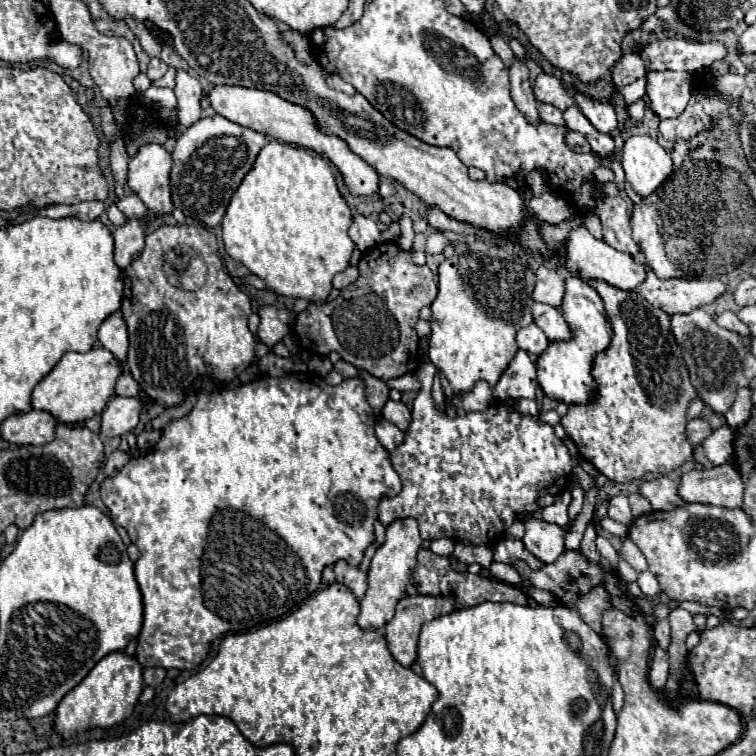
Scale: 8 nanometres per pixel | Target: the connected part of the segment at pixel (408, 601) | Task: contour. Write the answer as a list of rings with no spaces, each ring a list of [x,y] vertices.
[[[406,596],[398,602],[392,622],[386,624],[386,640],[392,656],[402,666],[416,660],[416,644],[420,628],[426,620],[446,616],[456,610],[454,596]]]

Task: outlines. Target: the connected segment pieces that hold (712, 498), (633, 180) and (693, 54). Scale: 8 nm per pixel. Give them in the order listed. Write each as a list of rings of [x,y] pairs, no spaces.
[[[734,464],[714,466],[710,470],[690,470],[680,480],[680,496],[686,502],[700,502],[700,504],[714,504],[724,508],[742,508],[744,502],[744,478],[736,472]]]
[[[638,134],[624,142],[622,168],[632,188],[648,196],[672,174],[672,158],[654,138]]]
[[[656,40],[646,44],[640,52],[648,70],[686,70],[696,72],[702,66],[708,68],[712,62],[726,56],[726,46],[722,42],[694,42],[690,40]]]

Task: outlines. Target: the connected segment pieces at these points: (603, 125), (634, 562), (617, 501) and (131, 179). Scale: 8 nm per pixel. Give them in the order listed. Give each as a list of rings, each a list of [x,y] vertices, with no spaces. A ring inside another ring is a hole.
[[[576,94],[574,96],[580,112],[584,112],[584,116],[592,122],[592,126],[604,134],[610,134],[618,128],[618,122],[616,122],[616,112],[614,112],[614,100],[612,102],[600,102],[600,100],[594,100],[590,96],[582,96],[582,94]]]
[[[624,538],[622,540],[622,550],[620,550],[622,558],[636,570],[636,572],[642,572],[646,570],[646,558],[642,556],[642,552],[638,550],[638,546],[634,542],[630,542],[630,538]]]
[[[614,496],[614,498],[610,500],[610,506],[608,506],[608,516],[610,516],[612,520],[618,520],[618,522],[630,526],[632,520],[634,520],[634,516],[632,516],[632,512],[630,512],[628,498],[626,498],[626,496]]]
[[[152,142],[140,146],[138,154],[128,164],[128,186],[140,196],[150,210],[150,216],[172,212],[170,198],[170,152]]]

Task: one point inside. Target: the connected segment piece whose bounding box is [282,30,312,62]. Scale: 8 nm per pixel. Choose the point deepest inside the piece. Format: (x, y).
(299, 42)

